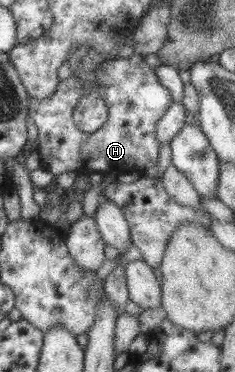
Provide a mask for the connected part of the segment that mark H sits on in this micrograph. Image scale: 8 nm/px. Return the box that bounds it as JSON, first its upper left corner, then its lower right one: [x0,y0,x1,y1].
[29,53,172,178]

